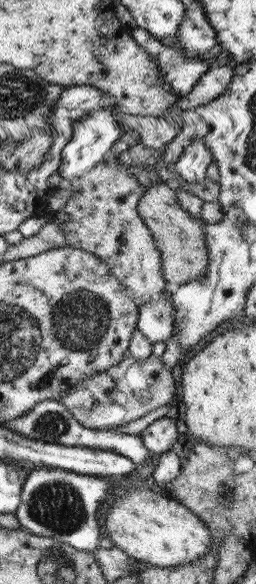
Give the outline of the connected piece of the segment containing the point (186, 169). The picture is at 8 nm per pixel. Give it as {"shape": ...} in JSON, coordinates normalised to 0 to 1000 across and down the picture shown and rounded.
{"shape":[[[738,240],[684,274],[676,293],[699,305],[730,308],[730,315],[762,315],[801,305],[801,289],[820,277],[824,259],[793,247],[793,240]]]}

